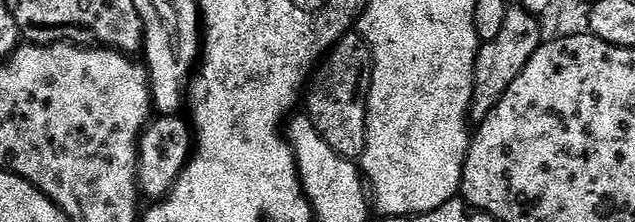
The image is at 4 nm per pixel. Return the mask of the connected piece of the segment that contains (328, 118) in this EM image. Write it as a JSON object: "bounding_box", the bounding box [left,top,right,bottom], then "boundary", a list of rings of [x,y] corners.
{"bounding_box":[304,30,374,161],"boundary":[[[351,30],[326,53],[304,92],[305,115],[316,126],[320,138],[346,160],[361,161],[366,149],[366,103],[373,73],[374,55],[368,42],[361,32]]]}

